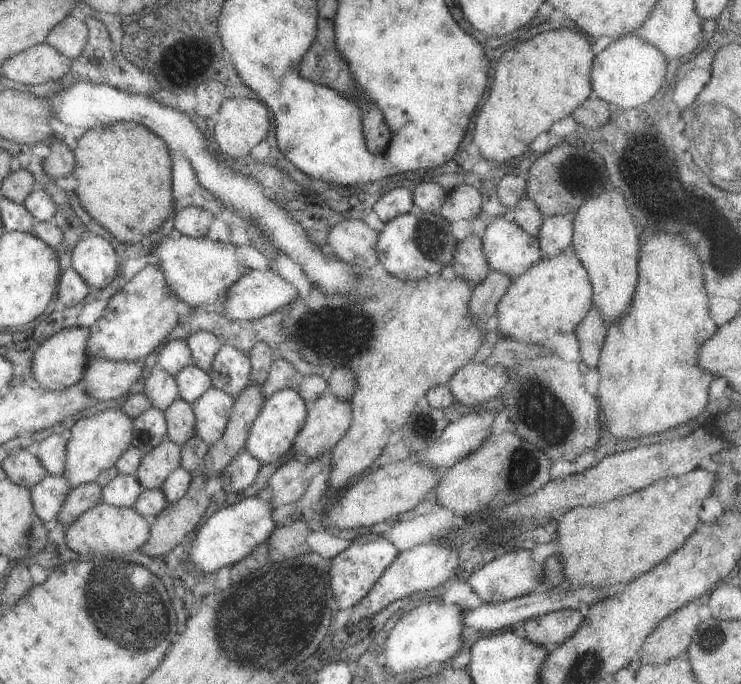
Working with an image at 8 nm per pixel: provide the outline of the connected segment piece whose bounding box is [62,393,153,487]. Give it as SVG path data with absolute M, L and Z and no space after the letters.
M135 393L127 396L119 408L103 410L91 416L79 417L69 428L65 435L65 458L63 460L62 477L71 484L87 484L93 482L98 474L106 468L114 466L115 461L131 442L131 420L151 408L151 402L143 393Z

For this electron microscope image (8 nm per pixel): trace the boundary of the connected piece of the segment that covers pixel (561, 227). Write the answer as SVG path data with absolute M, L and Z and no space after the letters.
M562 214L561 216L549 216L541 221L536 239L543 258L557 256L570 245L572 218L571 214Z

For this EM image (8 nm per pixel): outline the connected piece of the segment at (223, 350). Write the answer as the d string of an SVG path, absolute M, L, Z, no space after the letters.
M222 344L213 355L209 366L209 378L213 387L235 396L250 381L250 362L247 354L235 350L228 344Z

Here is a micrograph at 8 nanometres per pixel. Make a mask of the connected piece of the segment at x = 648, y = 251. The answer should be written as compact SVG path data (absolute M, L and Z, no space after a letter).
M661 232L655 236L641 236L639 250L637 284L627 313L616 324L605 328L592 306L574 329L581 361L589 369L595 367L599 375L599 386L594 397L598 405L598 424L601 432L613 441L655 435L696 418L707 405L708 387L713 380L695 366L697 348L716 332L717 327L708 316L708 297L703 292L705 288L701 284L699 262L693 250L687 248L687 244L683 244L679 238Z

